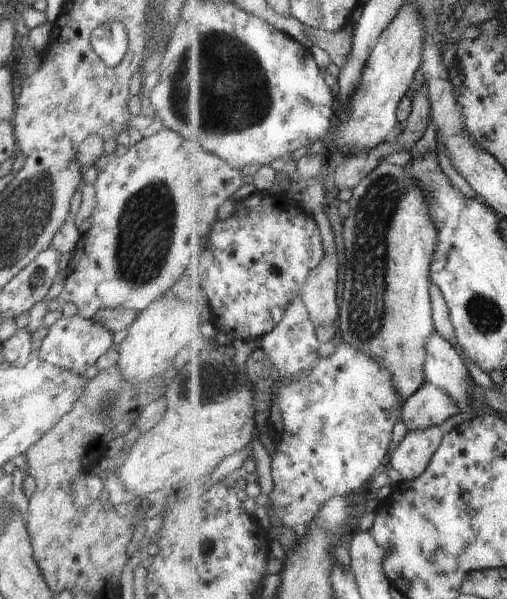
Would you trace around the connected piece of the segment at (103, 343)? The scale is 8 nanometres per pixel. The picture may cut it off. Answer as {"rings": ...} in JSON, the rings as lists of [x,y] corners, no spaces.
{"rings":[[[79,314],[73,317],[62,317],[55,322],[47,332],[43,344],[36,353],[37,358],[57,366],[60,370],[71,372],[75,375],[84,376],[90,366],[97,363],[107,351],[113,346],[114,334],[103,324],[93,319],[83,319]]]}

